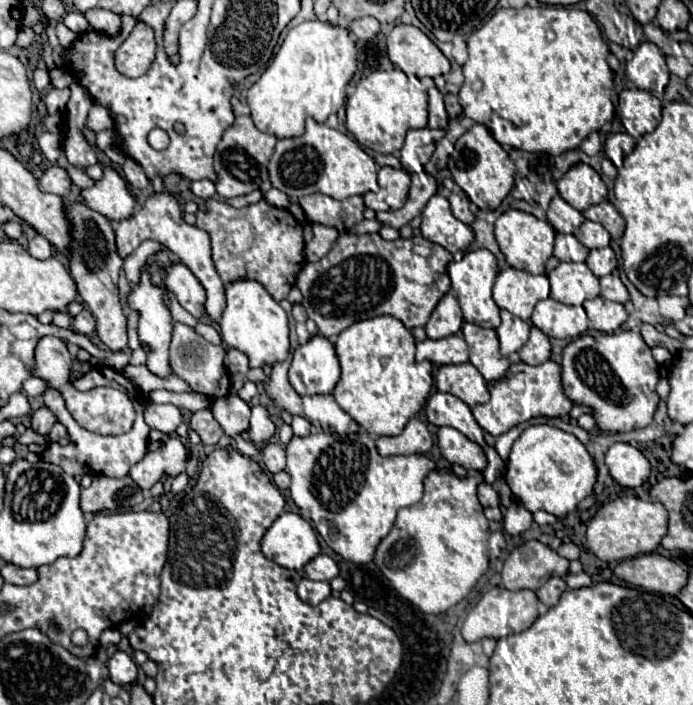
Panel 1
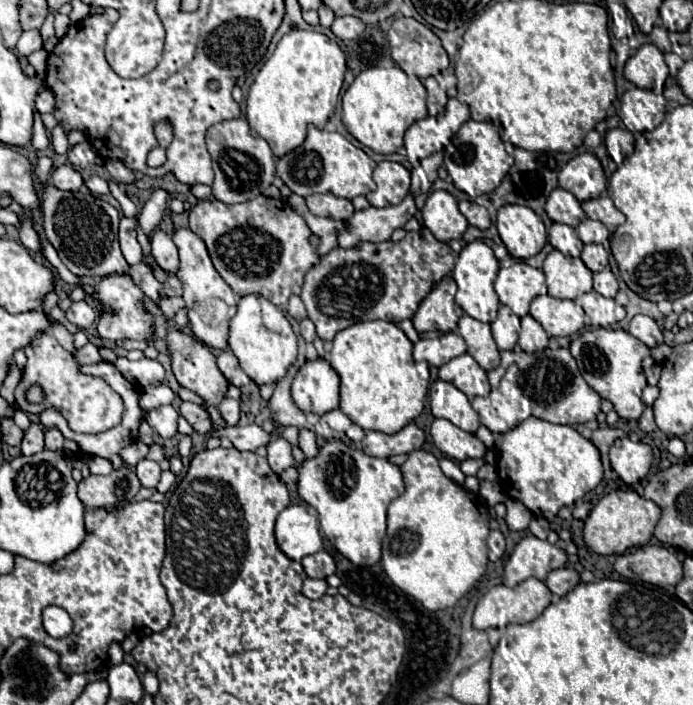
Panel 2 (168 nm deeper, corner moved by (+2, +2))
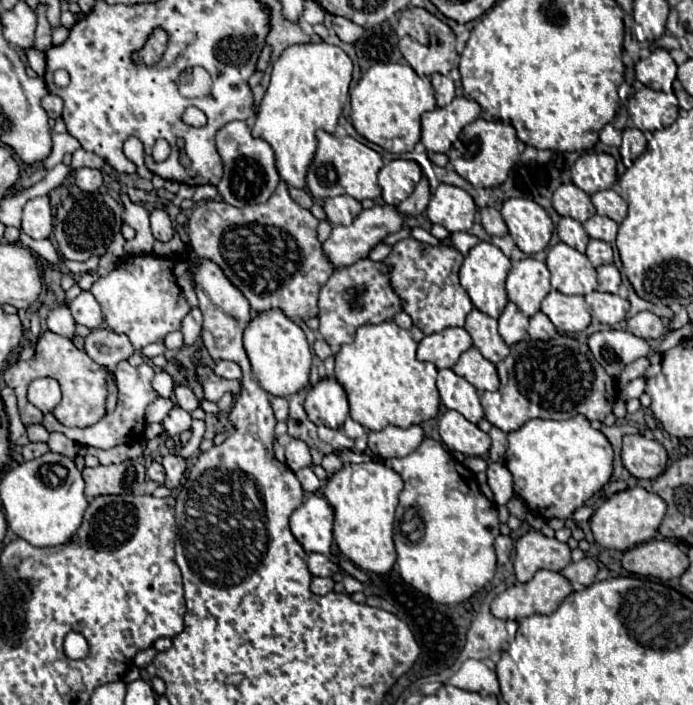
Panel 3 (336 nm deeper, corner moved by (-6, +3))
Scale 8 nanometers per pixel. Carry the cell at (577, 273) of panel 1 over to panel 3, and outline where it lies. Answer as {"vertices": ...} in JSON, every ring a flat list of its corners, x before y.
{"vertices":[[559,242,547,254,547,268,553,276,553,288,561,294,591,294,597,290,597,270,589,258,575,248]]}

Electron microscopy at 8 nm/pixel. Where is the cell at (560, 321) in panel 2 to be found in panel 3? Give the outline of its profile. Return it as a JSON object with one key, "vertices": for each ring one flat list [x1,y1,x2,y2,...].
{"vertices":[[551,290,545,296,541,302,541,312,555,324,557,332,561,334,581,332,591,322,583,296,565,296,557,290]]}

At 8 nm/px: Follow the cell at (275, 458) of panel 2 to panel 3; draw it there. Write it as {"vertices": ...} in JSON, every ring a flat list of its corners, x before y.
{"vertices":[[293,438,287,446,285,446,285,460,287,460,287,466,297,472,305,466,311,466,311,454,309,454,309,446,303,442,303,440,297,440]]}

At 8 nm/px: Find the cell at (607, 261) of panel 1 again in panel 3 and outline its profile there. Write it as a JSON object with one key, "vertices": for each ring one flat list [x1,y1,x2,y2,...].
{"vertices":[[589,240,587,258,591,260,591,264,595,268,599,268,603,264,611,264,613,262,613,248,603,240]]}

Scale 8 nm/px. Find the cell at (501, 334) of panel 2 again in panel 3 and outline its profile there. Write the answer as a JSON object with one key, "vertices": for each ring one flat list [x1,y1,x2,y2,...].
{"vertices":[[509,302,499,316,499,336,503,338,503,342,509,346,521,342,527,336,527,326,529,318,515,304]]}

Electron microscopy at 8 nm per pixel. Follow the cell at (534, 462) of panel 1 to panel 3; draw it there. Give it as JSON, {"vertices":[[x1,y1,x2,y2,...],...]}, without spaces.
{"vertices":[[535,418,509,434,505,464,513,474,515,494,525,500,529,510,547,520,567,520,609,482,613,472,613,448,599,430,591,428,587,418]]}

